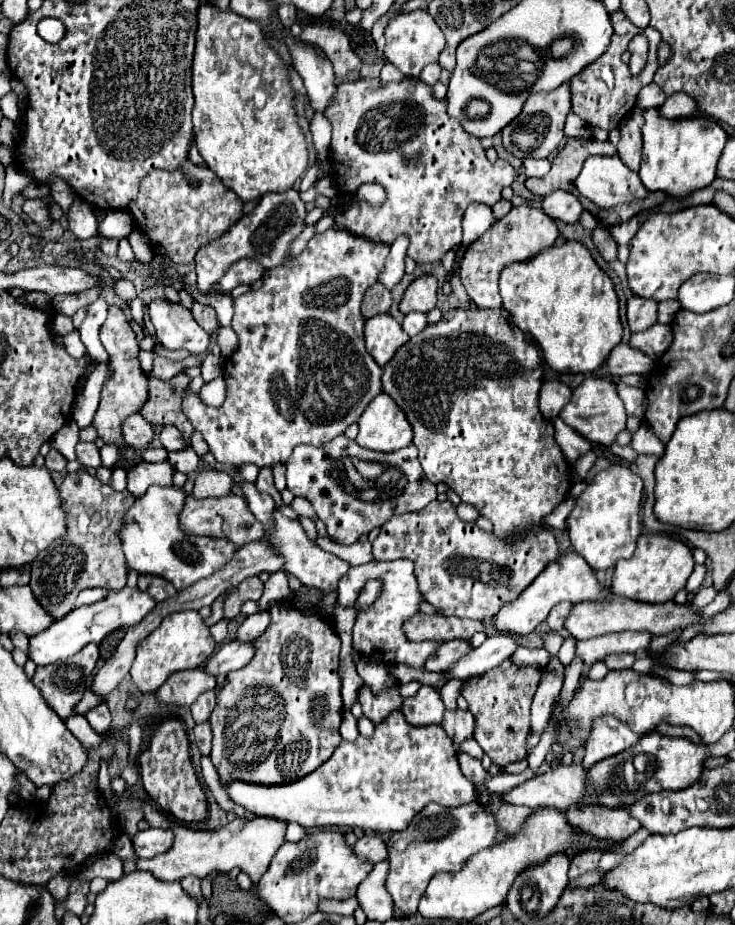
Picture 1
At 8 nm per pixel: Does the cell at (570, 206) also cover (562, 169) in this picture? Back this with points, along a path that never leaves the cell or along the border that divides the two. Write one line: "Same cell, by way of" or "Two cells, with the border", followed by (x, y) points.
Two cells, with the border (541, 199), (544, 198), (547, 194), (554, 192), (555, 190), (566, 190), (572, 192), (574, 195), (578, 194)

